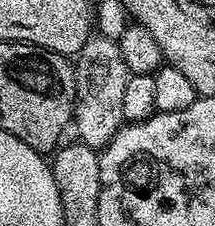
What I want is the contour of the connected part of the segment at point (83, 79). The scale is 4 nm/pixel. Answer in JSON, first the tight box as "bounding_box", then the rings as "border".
{"bounding_box":[73,34,131,149],"border":[[[99,34],[91,35],[89,42],[78,51],[73,66],[76,78],[73,131],[78,131],[77,139],[89,148],[104,149],[124,127],[124,90],[128,90],[131,73],[124,66],[118,42]]]}

